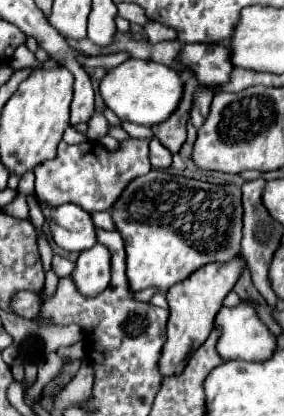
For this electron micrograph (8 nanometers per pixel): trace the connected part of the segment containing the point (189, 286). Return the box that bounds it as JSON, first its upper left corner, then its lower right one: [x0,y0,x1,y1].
[159,257,245,377]

